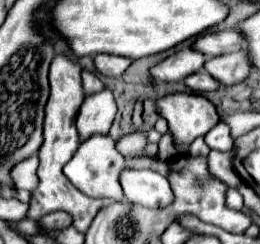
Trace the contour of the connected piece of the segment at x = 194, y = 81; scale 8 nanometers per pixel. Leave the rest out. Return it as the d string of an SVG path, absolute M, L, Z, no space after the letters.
M202 68L202 70L198 70L198 72L194 72L194 74L190 74L186 80L184 80L184 84L186 84L186 88L188 90L192 90L192 92L208 92L208 90L216 90L220 84L216 82L216 80L212 80L212 76Z

